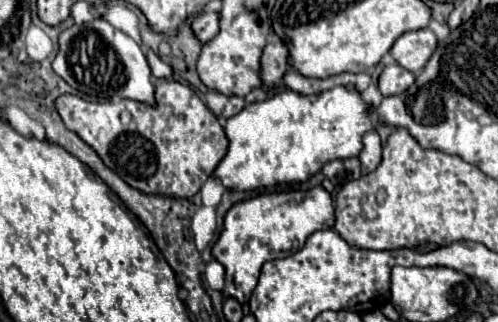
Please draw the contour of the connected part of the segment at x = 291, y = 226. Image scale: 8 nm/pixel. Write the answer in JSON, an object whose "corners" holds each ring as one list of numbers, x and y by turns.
{"corners":[[314,186,310,190,282,190,282,192,270,192,270,194,260,194,248,200,242,200,234,204,226,218,224,218,224,228,218,238,218,242,212,246,212,256,224,266,226,270,226,282,222,288,224,298,234,298,238,302,248,302,260,276,260,268,264,262,274,260,276,254,288,252,294,248,298,242,298,248,304,246,306,238,318,230,326,230,334,226,334,204,330,194,322,186]]}

